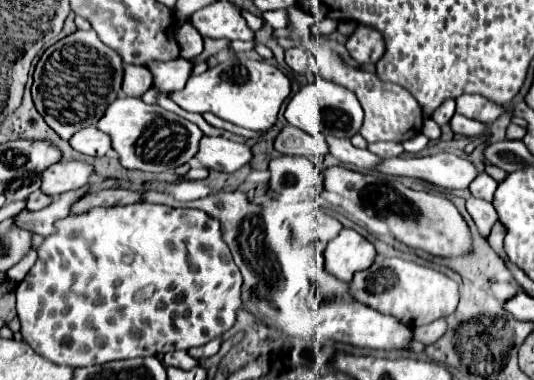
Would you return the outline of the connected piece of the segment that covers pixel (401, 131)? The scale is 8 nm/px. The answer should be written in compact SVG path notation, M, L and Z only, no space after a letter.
M314 43L310 51L316 57L318 73L326 81L332 81L336 85L342 85L342 87L350 89L358 97L358 101L362 103L362 109L364 109L362 137L368 143L374 143L374 141L402 143L402 141L412 139L414 135L418 135L422 131L422 109L416 103L416 99L410 95L410 91L406 91L400 85L382 81L376 73L368 73L368 71L362 71L358 67L352 67L352 65L344 63L338 53L334 53L334 51L318 45L318 43Z

